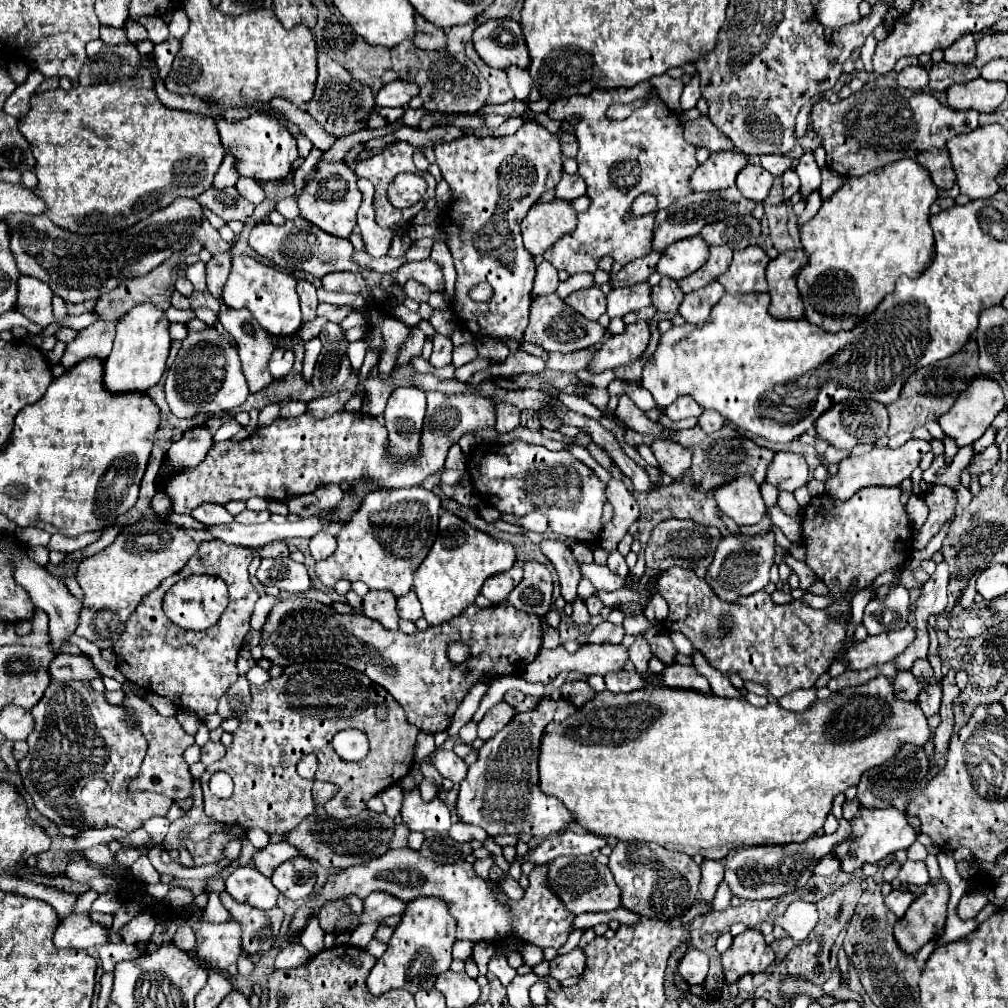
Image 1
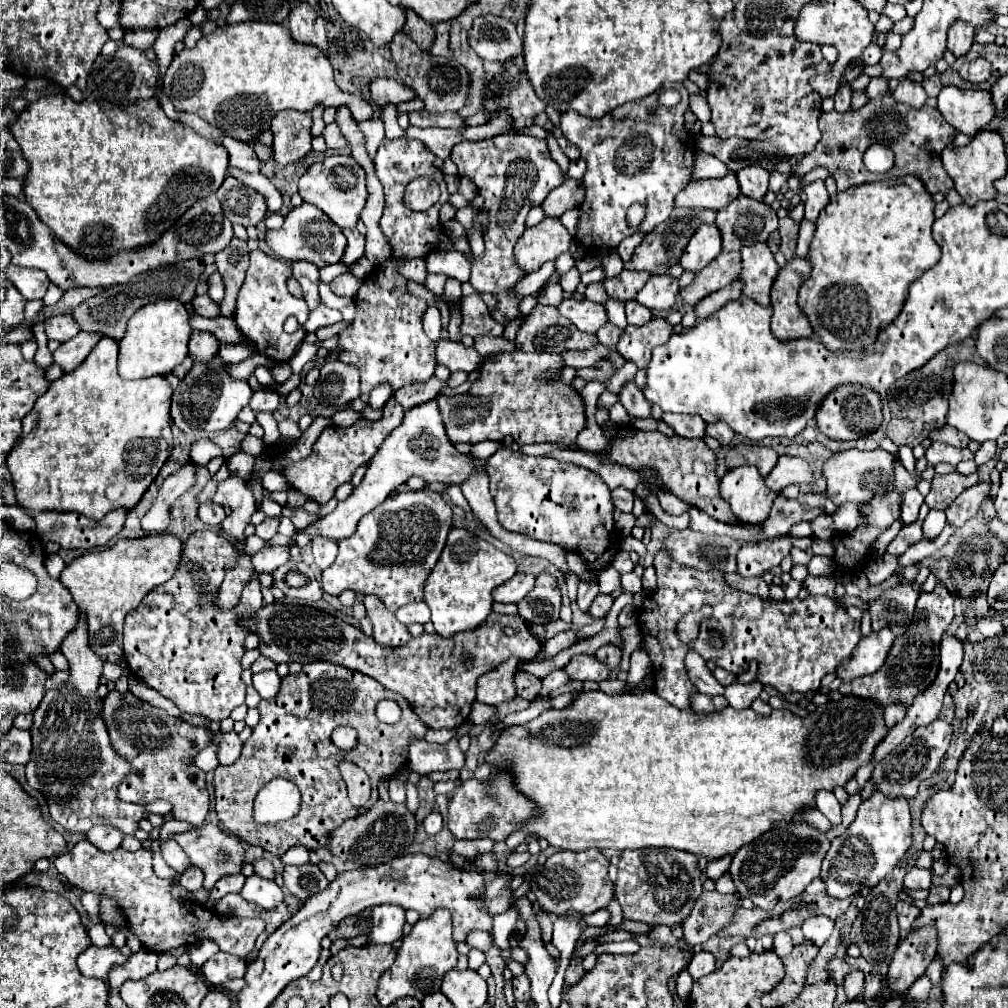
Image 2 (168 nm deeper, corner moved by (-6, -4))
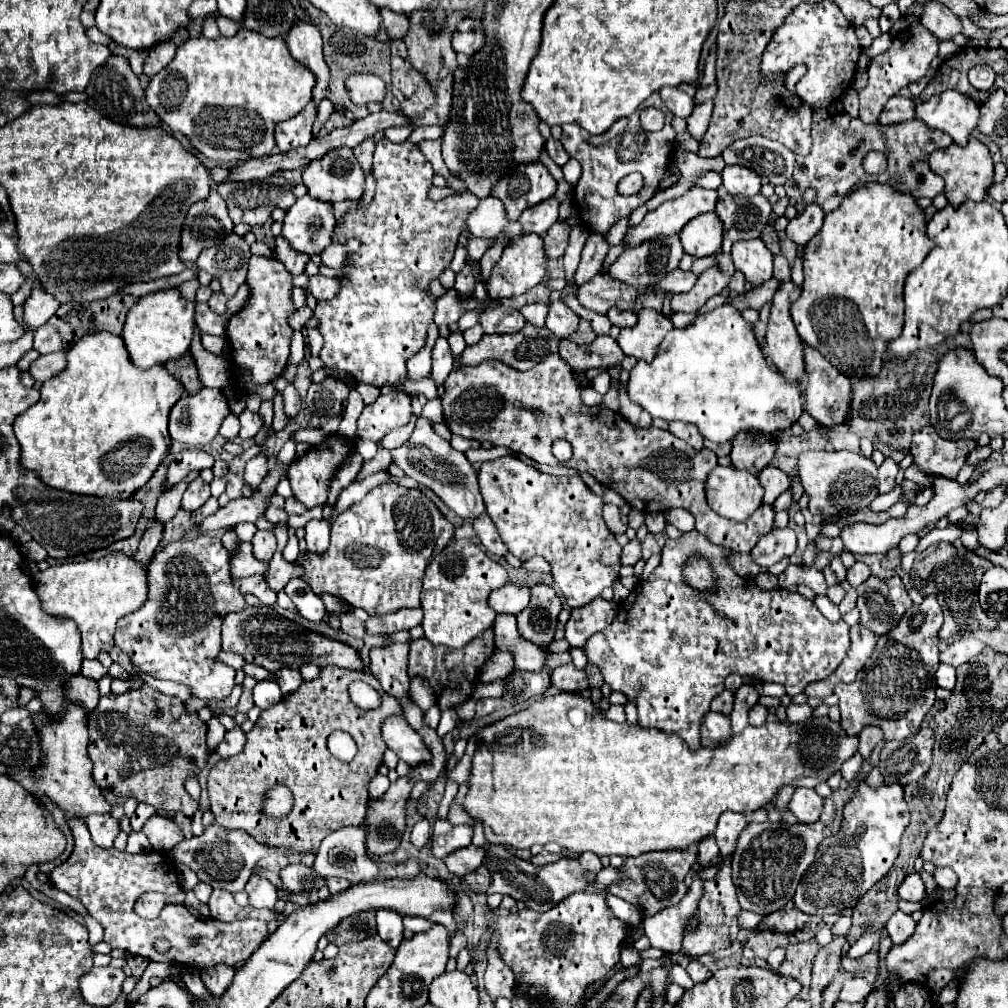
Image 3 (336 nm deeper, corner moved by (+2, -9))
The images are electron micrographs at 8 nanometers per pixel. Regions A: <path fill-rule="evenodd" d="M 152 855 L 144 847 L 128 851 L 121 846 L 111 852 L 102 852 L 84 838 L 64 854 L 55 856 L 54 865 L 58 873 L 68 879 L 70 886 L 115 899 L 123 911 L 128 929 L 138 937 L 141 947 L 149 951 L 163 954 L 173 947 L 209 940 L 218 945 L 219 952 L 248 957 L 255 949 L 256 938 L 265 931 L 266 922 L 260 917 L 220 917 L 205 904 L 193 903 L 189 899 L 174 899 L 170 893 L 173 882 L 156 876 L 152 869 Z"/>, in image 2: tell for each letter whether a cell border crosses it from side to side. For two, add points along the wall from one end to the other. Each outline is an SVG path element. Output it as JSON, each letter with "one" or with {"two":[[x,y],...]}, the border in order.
{"A":"one"}

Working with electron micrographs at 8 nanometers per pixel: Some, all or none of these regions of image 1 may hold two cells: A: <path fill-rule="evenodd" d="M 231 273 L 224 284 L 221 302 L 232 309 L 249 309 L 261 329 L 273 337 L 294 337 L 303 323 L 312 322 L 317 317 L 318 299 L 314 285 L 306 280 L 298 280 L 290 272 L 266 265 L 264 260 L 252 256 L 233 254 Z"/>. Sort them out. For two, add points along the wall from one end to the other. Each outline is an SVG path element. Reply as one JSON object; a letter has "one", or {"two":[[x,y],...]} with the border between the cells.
{"A":{"two":[[297,281],[296,292],[302,323]]}}

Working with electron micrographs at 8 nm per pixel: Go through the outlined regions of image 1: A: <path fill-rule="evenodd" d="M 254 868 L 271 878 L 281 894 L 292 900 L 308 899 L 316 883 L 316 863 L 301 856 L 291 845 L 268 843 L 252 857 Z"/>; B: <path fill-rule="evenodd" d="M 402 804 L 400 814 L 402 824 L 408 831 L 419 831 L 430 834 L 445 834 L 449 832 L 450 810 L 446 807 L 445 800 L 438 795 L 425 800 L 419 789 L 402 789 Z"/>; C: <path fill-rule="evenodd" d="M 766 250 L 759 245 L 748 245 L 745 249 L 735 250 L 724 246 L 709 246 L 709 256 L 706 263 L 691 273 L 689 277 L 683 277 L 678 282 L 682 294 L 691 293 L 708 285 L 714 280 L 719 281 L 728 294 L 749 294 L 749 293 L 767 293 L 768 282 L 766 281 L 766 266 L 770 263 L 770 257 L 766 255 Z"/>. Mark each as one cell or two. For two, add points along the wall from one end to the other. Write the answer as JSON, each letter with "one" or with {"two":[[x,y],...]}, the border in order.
{"A":{"two":[[300,856],[293,856],[284,860],[272,872],[271,877]]},"B":"one","C":{"two":[[734,249],[732,251],[731,263],[717,280]]}}

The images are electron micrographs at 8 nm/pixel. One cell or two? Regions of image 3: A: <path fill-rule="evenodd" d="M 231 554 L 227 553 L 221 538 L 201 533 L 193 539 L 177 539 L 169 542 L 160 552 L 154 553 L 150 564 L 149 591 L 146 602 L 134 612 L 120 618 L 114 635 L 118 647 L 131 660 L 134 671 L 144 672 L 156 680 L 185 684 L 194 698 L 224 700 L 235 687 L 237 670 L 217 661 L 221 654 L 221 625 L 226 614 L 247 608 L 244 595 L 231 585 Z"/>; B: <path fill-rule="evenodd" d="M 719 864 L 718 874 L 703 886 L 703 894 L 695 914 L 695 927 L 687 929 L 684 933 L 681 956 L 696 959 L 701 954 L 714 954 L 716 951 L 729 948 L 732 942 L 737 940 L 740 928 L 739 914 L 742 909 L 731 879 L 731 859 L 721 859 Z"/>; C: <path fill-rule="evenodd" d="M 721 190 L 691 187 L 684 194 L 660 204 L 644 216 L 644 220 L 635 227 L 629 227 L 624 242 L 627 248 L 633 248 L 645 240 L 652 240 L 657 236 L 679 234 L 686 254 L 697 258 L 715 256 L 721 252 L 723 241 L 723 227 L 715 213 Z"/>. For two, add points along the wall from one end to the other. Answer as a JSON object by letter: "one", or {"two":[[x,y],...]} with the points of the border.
{"A":"one","B":"one","C":{"two":[[714,212],[709,211],[697,215],[679,233]]}}

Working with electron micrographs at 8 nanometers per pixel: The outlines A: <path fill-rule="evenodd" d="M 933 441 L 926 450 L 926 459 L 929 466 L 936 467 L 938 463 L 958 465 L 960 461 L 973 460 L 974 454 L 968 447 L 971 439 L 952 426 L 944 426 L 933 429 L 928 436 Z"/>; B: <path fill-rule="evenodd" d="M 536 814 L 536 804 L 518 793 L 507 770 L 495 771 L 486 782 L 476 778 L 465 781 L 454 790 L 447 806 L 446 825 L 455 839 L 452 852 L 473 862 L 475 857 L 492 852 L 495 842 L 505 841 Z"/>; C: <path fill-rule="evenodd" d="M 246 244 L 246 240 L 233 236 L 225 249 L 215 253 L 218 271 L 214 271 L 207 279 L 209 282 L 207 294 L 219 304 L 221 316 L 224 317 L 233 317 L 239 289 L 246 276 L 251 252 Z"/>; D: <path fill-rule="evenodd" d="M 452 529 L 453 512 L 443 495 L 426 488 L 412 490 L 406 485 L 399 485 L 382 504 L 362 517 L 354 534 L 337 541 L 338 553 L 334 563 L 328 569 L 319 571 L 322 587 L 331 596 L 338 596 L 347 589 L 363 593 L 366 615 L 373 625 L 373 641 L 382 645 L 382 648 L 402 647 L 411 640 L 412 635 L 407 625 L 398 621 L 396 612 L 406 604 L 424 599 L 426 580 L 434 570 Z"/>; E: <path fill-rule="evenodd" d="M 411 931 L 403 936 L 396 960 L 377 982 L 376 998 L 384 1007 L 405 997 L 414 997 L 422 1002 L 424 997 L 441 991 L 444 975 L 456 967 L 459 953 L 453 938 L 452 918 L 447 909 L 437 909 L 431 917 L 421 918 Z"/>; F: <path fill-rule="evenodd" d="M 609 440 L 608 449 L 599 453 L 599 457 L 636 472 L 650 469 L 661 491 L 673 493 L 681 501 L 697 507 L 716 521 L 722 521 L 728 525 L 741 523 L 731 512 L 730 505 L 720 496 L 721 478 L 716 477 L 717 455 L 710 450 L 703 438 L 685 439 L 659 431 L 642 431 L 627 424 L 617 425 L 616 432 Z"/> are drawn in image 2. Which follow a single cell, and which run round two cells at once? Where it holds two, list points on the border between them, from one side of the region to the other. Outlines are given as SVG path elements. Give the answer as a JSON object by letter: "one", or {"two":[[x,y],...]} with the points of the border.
{"A":{"two":[[933,442],[940,441],[952,444],[958,448],[966,448]]},"B":{"two":[[455,840],[487,837],[495,841]]},"C":{"two":[[219,271],[224,284],[224,295],[220,303]]},"D":{"two":[[365,596],[375,596],[395,613]]},"E":"one","F":"one"}

